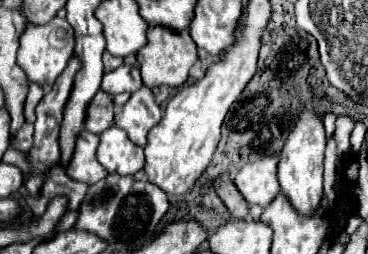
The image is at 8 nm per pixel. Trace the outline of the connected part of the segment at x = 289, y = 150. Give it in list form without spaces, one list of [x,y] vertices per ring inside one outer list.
[[[304,110],[294,124],[294,130],[290,132],[284,150],[280,152],[280,164],[278,164],[278,182],[280,192],[290,200],[292,208],[300,216],[312,216],[322,202],[322,160],[324,160],[324,148],[326,148],[326,136],[322,120],[312,112]]]

